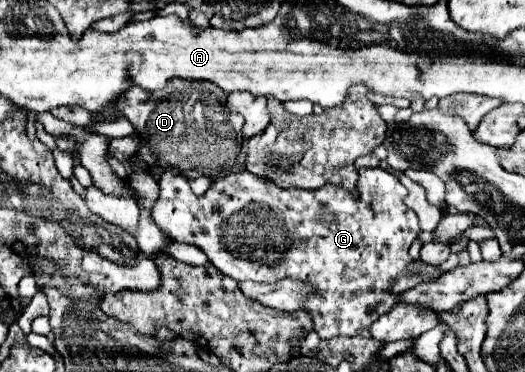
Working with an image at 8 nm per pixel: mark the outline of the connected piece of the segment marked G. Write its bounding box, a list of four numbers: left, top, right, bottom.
[152,168,444,338]

